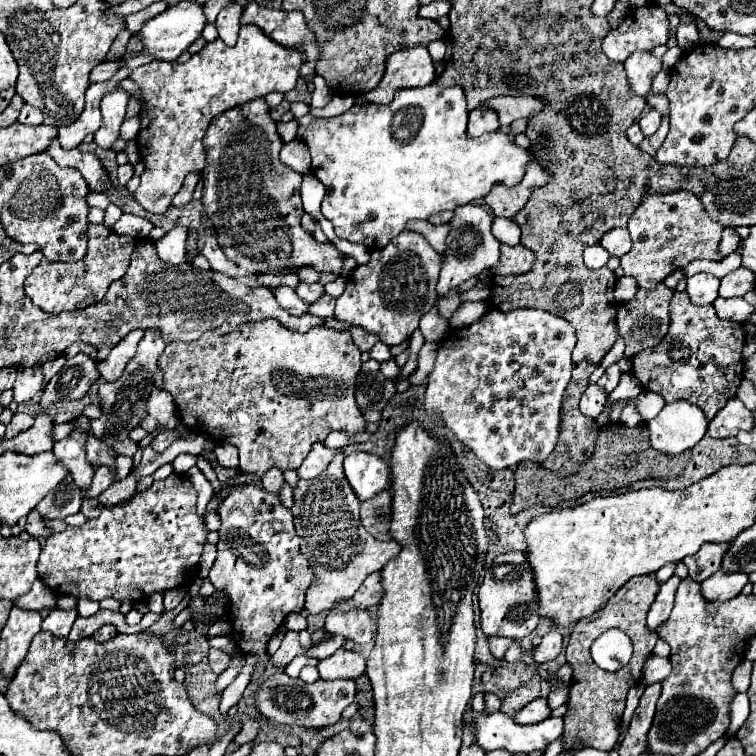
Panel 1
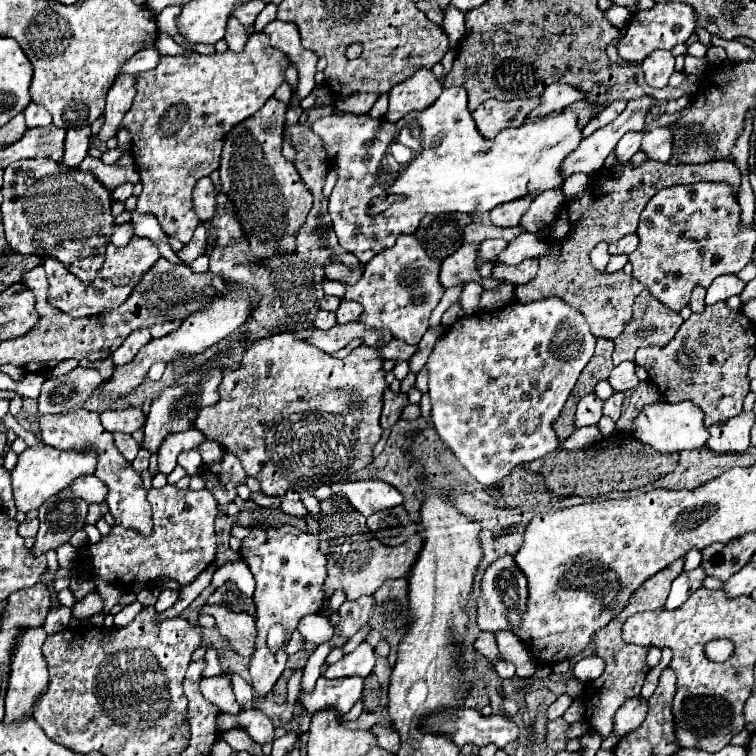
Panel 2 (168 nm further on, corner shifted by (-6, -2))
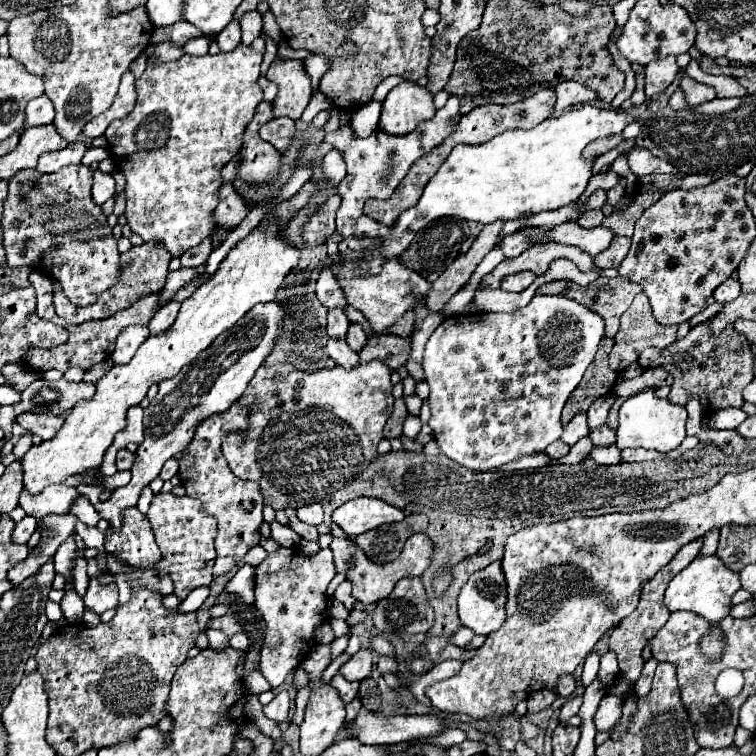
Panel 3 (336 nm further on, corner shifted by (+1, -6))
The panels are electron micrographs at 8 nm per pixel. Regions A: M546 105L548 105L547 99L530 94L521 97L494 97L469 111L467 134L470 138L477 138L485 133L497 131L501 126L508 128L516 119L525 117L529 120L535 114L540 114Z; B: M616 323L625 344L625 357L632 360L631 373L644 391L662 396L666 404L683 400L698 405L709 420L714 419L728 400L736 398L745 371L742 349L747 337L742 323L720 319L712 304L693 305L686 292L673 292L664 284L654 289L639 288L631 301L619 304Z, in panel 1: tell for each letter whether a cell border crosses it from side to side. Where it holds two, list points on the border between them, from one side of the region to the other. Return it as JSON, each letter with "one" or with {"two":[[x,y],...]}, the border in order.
{"A":{"two":[[485,104],[497,114],[500,126]]},"B":{"two":[[673,292],[668,303],[669,324],[665,335],[654,346],[641,350],[632,359]]}}

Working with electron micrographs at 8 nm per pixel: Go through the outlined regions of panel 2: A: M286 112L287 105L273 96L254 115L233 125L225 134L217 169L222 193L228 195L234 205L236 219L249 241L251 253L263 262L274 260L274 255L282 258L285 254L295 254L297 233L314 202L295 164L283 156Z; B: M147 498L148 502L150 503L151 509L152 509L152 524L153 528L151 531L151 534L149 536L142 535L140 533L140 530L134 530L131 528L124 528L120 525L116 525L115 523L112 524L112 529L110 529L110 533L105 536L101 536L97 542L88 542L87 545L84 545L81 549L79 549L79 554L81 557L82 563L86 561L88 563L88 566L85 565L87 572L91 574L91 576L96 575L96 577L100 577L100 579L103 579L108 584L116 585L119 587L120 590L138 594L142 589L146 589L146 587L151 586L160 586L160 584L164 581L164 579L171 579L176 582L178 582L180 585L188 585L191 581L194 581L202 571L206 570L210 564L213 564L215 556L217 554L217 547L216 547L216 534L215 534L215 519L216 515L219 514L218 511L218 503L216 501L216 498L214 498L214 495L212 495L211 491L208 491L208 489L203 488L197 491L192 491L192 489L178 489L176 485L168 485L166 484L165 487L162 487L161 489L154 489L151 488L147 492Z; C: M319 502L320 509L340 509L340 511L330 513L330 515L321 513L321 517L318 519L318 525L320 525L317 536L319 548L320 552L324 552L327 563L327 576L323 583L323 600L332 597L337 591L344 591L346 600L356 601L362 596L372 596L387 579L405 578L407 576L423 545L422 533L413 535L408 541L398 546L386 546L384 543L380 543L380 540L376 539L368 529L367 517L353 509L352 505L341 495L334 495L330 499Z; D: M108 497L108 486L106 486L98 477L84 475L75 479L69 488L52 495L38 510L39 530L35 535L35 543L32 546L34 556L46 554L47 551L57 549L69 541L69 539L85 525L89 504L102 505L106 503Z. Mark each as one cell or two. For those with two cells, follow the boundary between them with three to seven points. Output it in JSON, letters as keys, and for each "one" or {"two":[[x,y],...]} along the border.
{"A":"one","B":"one","C":"one","D":{"two":[[70,487],[75,496],[89,503]]}}

